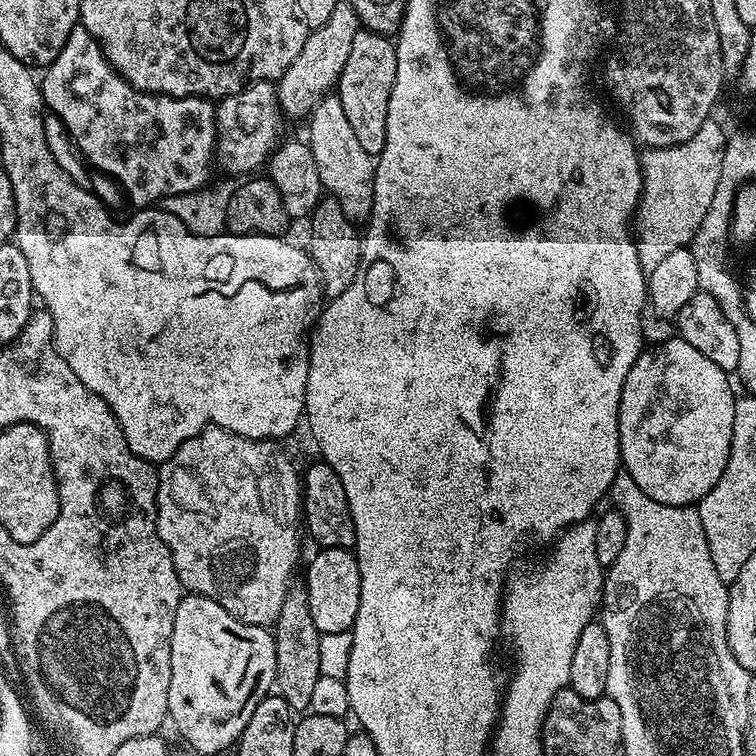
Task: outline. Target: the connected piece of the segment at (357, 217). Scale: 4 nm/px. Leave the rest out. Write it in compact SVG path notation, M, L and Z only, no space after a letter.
M329 94L318 102L318 106L307 117L308 136L306 143L314 154L314 163L318 165L318 178L321 189L342 206L346 218L353 222L367 221L372 214L374 202L374 174L376 162L374 157L366 154L354 134L354 126L350 126L350 118L346 118L346 110L342 110L339 95Z

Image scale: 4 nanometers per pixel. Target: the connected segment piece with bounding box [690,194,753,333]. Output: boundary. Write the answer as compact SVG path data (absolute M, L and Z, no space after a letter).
M718 194L714 202L710 202L710 210L706 210L706 218L702 218L702 226L698 226L698 234L694 234L690 249L694 256L695 269L698 270L699 291L710 294L714 302L726 314L726 322L734 326L739 333L745 331L744 327L753 323L750 314L744 305L744 289L741 281L732 277L732 268L728 265L728 244L732 234L732 196Z

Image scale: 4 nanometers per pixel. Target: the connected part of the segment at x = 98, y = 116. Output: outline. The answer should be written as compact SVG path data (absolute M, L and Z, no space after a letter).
M79 26L74 30L70 30L70 38L66 38L66 46L62 46L58 58L54 58L54 62L47 65L45 72L48 73L45 74L44 80L42 76L42 91L44 93L44 103L50 109L51 115L53 112L68 127L69 134L76 139L76 144L84 151L85 158L98 171L113 176L124 187L125 194L137 204L135 206L137 209L143 210L155 205L157 202L163 201L165 196L177 196L187 192L201 191L209 183L209 181L207 182L208 175L211 174L212 168L214 169L214 153L216 151L216 110L213 101L203 96L154 96L150 92L140 92L134 86L126 83L114 71L112 65L108 63L108 59L104 56L100 43L85 28Z

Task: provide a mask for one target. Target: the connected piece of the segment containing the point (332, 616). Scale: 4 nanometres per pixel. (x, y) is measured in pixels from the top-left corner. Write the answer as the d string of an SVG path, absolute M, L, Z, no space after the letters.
M320 548L308 564L308 577L302 580L308 591L310 618L321 634L349 631L358 618L358 602L362 602L362 574L358 570L355 551L347 548Z

